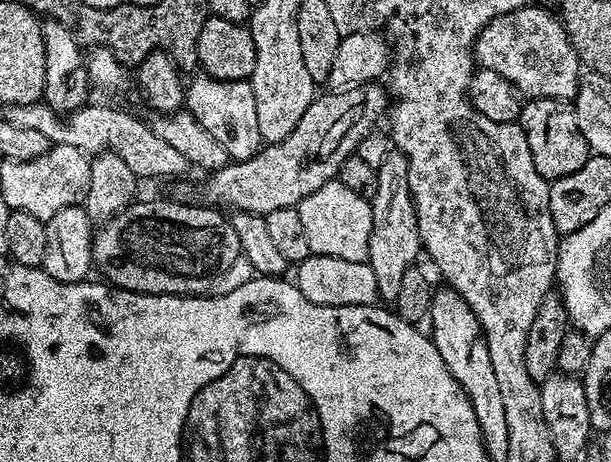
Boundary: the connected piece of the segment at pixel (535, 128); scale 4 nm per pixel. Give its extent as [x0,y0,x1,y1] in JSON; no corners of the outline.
[519,98,591,180]

